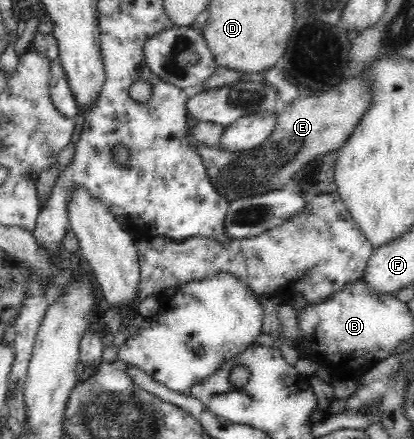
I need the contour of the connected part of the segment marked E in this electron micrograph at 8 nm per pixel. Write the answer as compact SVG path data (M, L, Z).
M364 72L342 79L336 87L326 91L319 96L301 96L294 99L286 110L276 116L277 124L272 133L251 154L242 152L227 153L226 150L218 147L206 147L198 143L195 149L200 154L200 159L205 164L206 173L212 180L214 188L221 193L222 197L229 202L236 201L250 196L265 195L267 192L278 190L284 187L284 183L290 183L290 179L303 169L306 164L313 162L317 157L326 153L338 151L353 134L353 129L360 123L365 111L374 103L374 80L368 78Z

